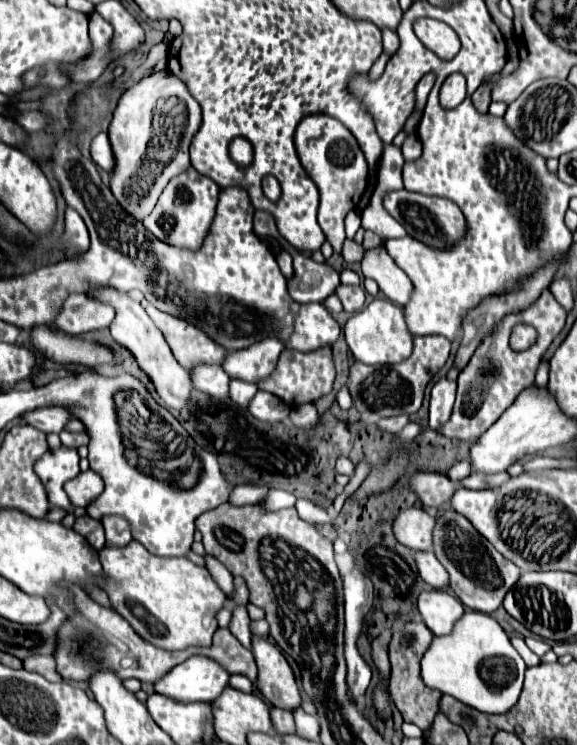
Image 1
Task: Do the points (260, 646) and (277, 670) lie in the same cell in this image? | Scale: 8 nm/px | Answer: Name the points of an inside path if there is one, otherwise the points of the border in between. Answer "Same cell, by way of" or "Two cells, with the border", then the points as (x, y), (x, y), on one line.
Same cell, by way of (270, 666)

